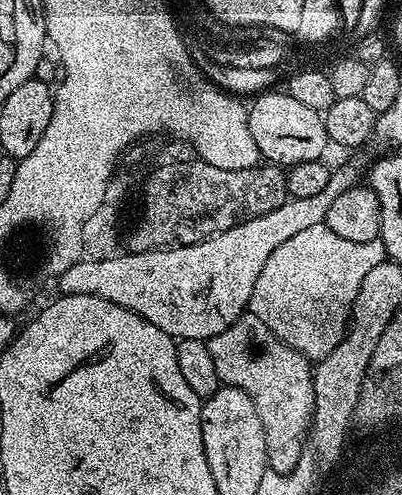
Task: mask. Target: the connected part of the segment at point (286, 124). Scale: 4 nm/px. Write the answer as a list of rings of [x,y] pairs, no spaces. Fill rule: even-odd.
[[[268,90],[254,97],[247,109],[249,134],[257,142],[257,150],[264,161],[276,166],[290,166],[320,159],[323,151],[329,148],[327,131],[322,115],[302,102],[297,102],[286,91]]]

